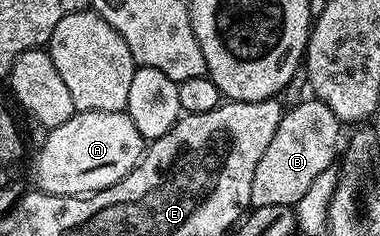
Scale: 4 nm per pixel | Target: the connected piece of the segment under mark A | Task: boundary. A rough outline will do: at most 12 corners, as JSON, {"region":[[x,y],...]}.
{"region":[[124,110],[47,131],[35,189],[79,198],[131,172],[146,139]]}

